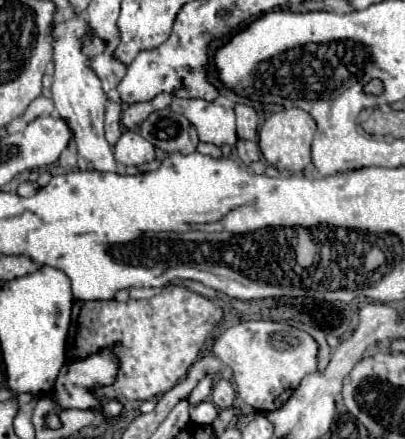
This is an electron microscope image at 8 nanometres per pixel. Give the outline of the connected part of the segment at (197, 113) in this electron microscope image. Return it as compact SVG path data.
M173 97L171 109L191 121L197 129L197 135L205 143L213 145L235 145L235 113L229 107L213 105L205 99L181 99Z

